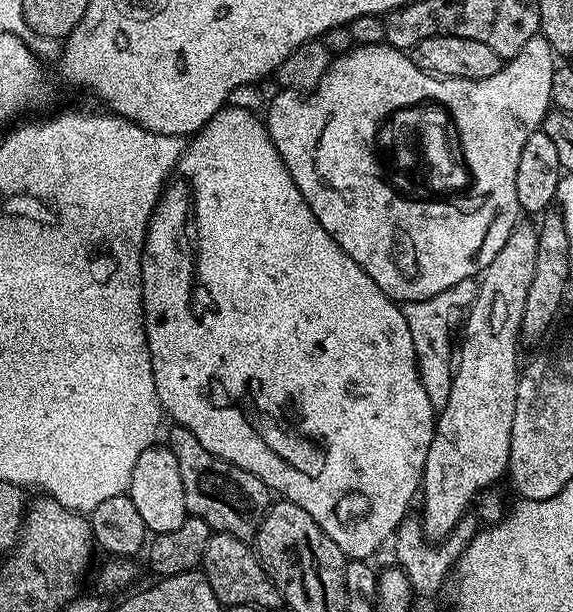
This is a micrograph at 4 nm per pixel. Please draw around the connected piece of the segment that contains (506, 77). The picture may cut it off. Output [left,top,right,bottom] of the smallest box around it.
[265,33,557,304]

